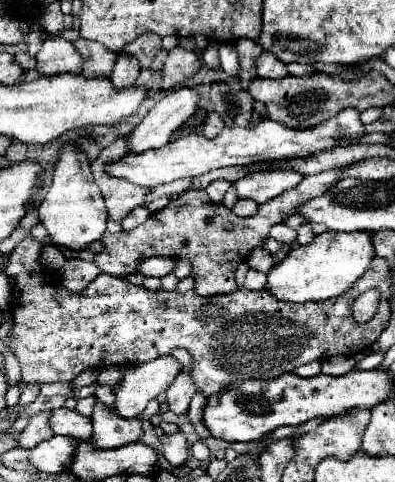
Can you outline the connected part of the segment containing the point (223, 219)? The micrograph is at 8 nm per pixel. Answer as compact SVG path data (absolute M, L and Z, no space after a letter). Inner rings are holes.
M334 166L332 170L326 170L316 176L306 176L300 186L284 192L280 198L274 198L274 202L268 202L258 208L258 212L250 218L236 216L232 210L224 206L212 206L208 202L208 196L204 190L188 190L180 198L172 200L166 208L152 214L148 222L134 228L132 232L122 234L104 234L104 250L98 252L96 264L102 272L108 272L112 276L126 278L128 274L134 274L140 260L148 256L166 256L166 258L182 258L188 260L194 268L194 292L202 296L214 296L214 294L226 294L236 290L234 272L236 268L246 262L252 254L252 250L262 248L264 240L270 236L270 228L274 224L284 222L286 218L294 216L302 204L306 204L312 198L322 196L328 188L336 186L342 180L342 172L346 166Z

